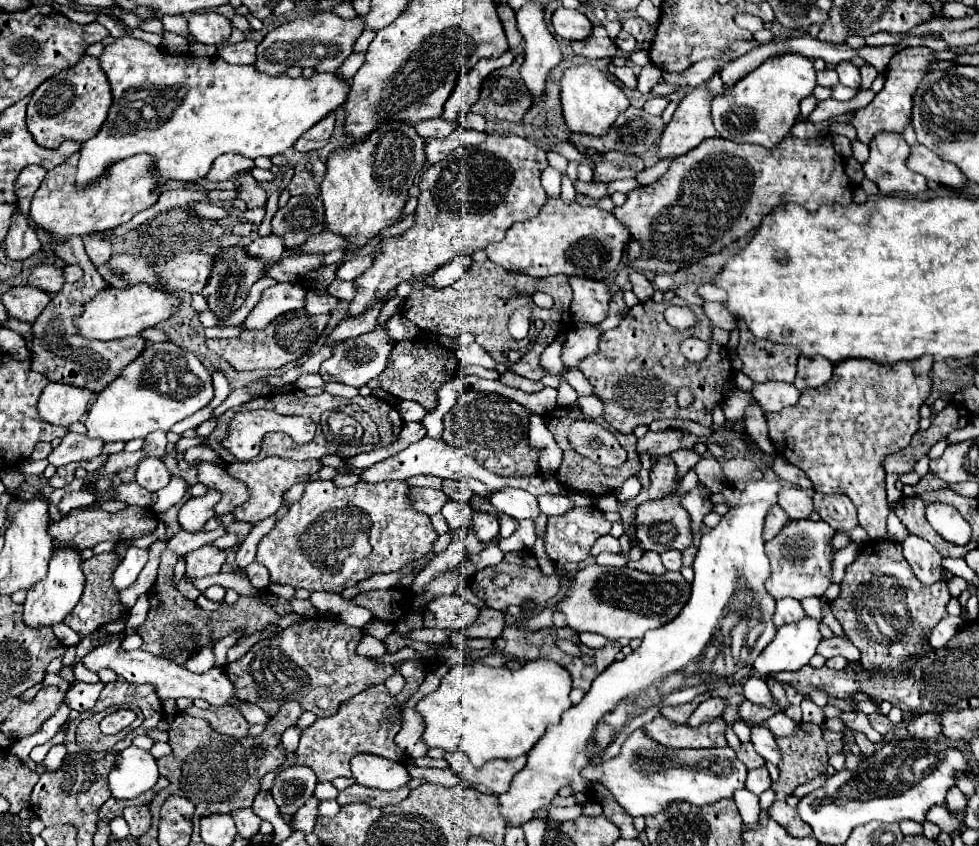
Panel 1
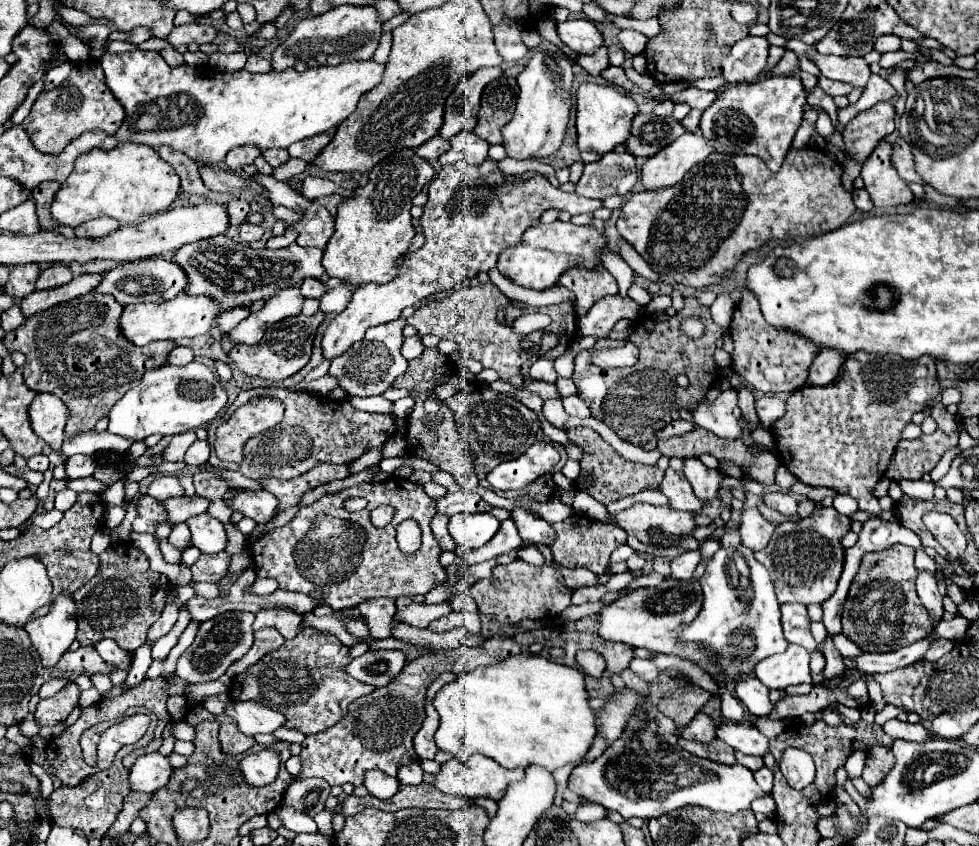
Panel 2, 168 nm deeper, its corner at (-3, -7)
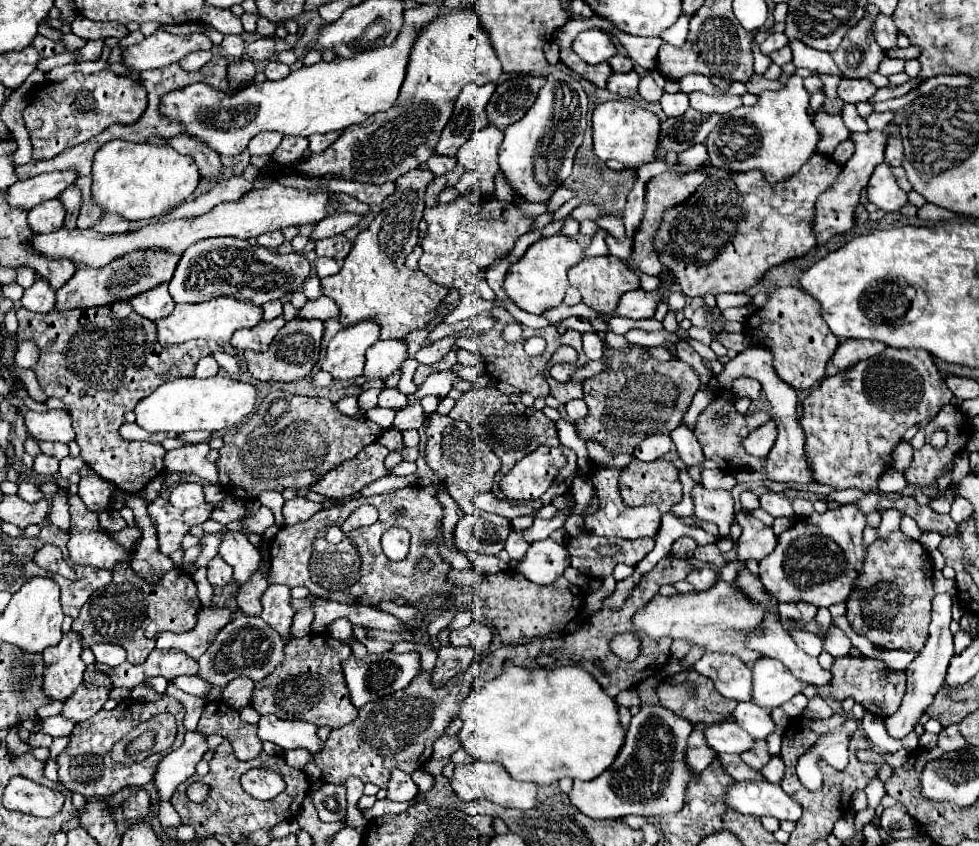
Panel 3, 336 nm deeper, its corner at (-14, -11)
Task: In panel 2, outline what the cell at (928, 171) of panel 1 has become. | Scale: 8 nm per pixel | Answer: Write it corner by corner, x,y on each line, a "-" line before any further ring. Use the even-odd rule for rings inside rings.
897,138
895,140
895,150
893,150
893,164
899,172
899,176
907,182
919,182
919,184
927,184
919,174
917,174
917,168
915,168
915,160
913,160
913,154
911,154
911,146
903,140
903,138

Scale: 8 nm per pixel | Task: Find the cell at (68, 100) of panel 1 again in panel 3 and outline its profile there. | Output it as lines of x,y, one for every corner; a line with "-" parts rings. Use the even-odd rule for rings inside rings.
110,70
96,74
74,72
62,82
42,84
28,94
24,126
32,142
32,160
50,160
64,150
90,140
110,124
134,124
146,110
146,90
138,80
118,76

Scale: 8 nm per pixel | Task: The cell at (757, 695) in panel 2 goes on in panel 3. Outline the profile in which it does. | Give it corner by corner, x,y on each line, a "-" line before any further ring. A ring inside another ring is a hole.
708,652
696,662
694,668
708,676
722,696
738,702
750,700
752,670
738,656

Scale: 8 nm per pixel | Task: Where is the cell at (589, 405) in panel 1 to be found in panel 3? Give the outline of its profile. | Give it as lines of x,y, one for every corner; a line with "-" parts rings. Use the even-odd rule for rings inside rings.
572,400
572,402
568,402
564,408
566,408
566,414
568,414
570,420
580,420
580,418
586,416
586,412
588,412
584,400

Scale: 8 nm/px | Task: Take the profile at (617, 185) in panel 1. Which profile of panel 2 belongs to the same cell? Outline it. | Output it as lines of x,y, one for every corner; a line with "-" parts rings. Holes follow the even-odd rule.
487,158
479,166
467,166
463,162
441,166
429,184
429,200
421,216
425,244
405,256
391,282
363,284
363,288
353,292
347,308
335,316
323,336
323,356
329,360
341,356
353,342
365,336
367,328
397,320
403,308
441,290
451,290
457,282
477,276
477,272
489,272
505,248
517,244
527,228
539,224
545,210
559,208
577,216
595,212
601,206
601,200
553,188
543,174
527,180
507,176
493,158

